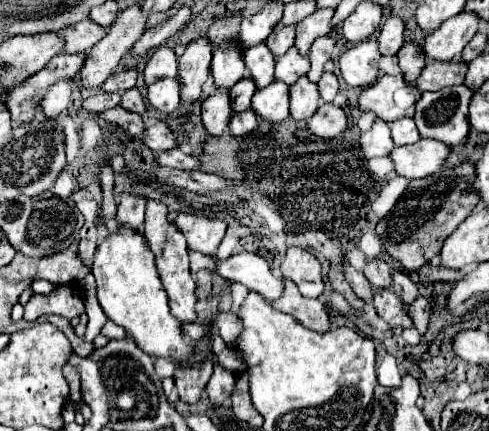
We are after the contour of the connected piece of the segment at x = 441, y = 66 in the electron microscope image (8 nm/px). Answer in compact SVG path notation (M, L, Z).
M426 61L424 71L416 79L420 91L438 91L448 85L460 85L466 75L464 61Z

